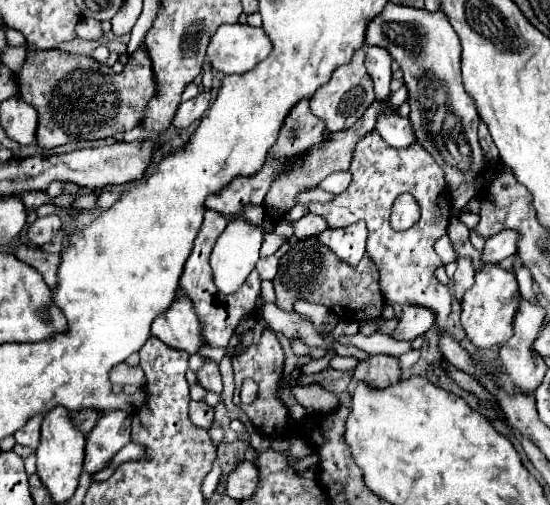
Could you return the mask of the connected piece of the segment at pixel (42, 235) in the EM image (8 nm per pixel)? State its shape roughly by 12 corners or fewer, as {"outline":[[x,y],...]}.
{"outline":[[56,214],[38,218],[28,228],[28,242],[44,246],[62,230]]}

